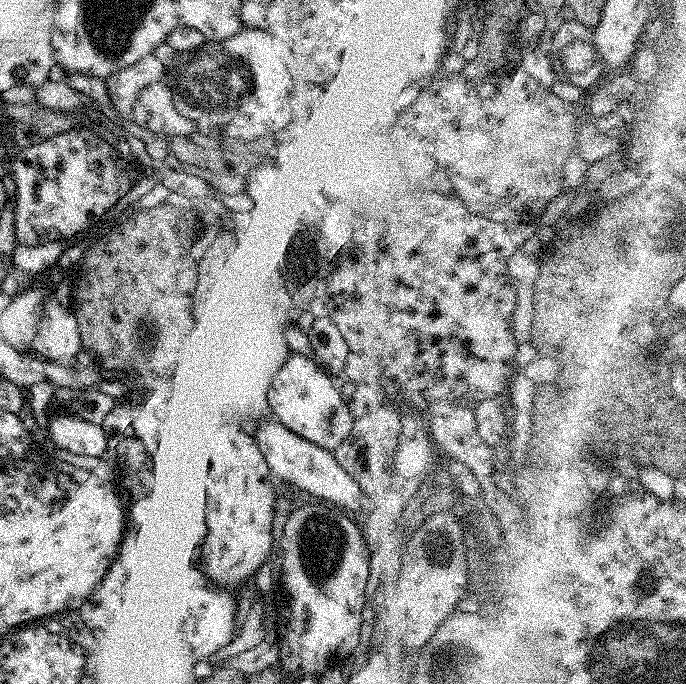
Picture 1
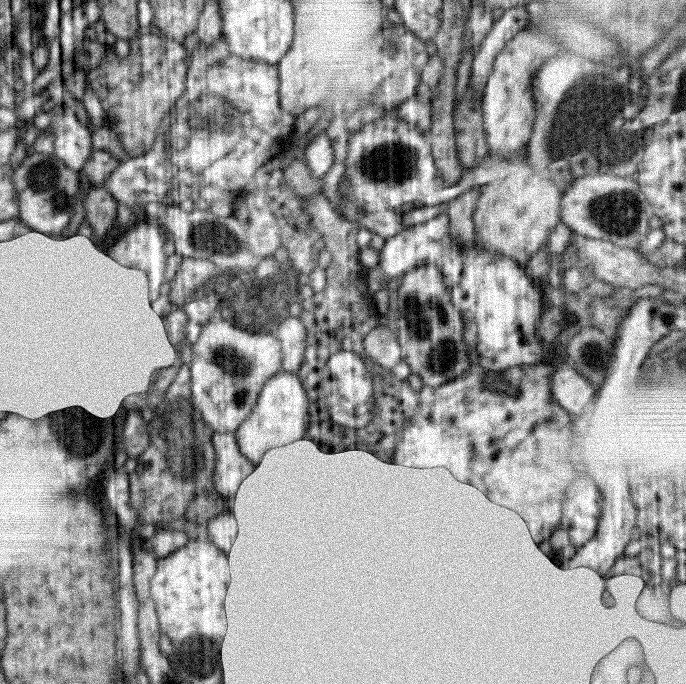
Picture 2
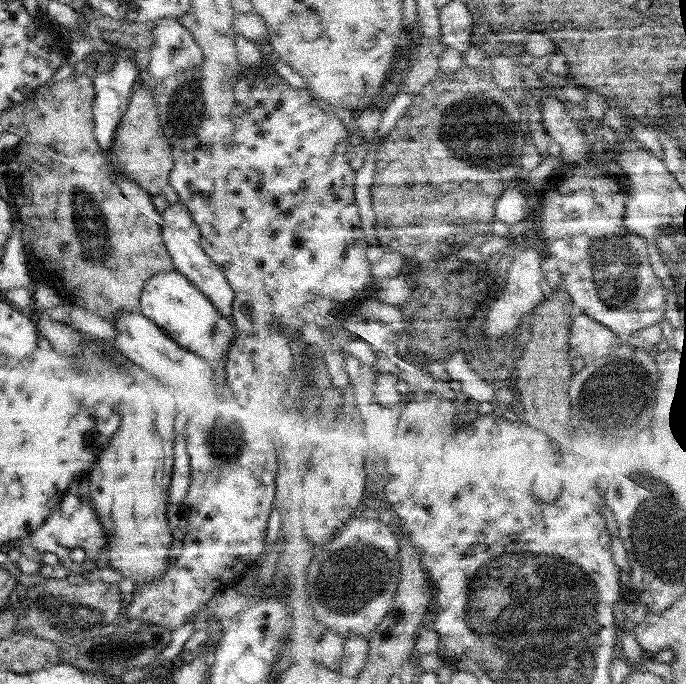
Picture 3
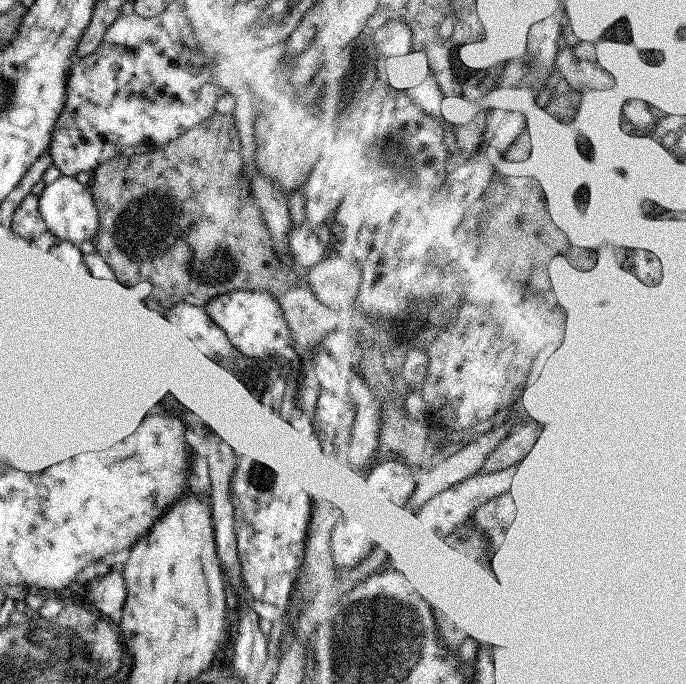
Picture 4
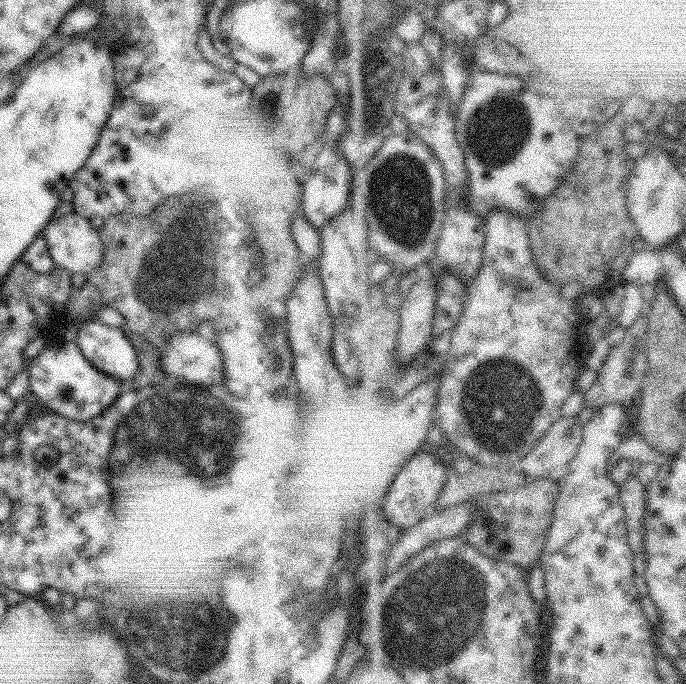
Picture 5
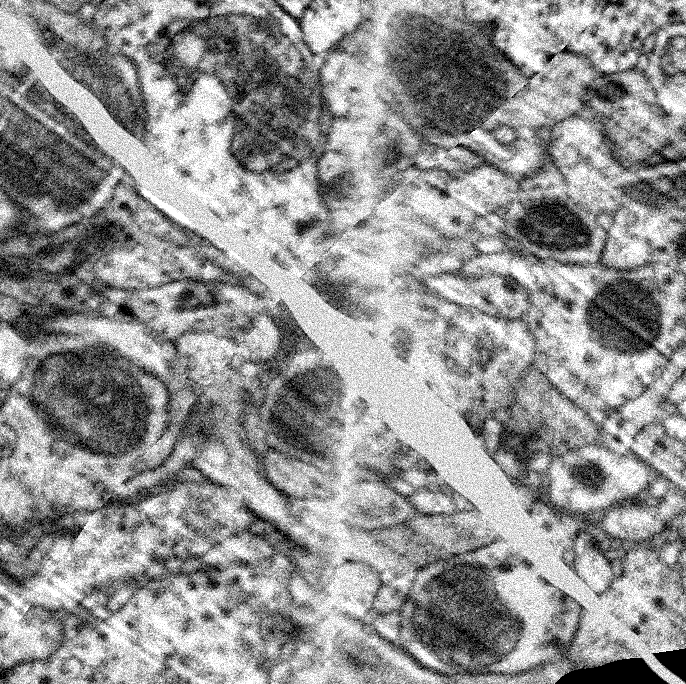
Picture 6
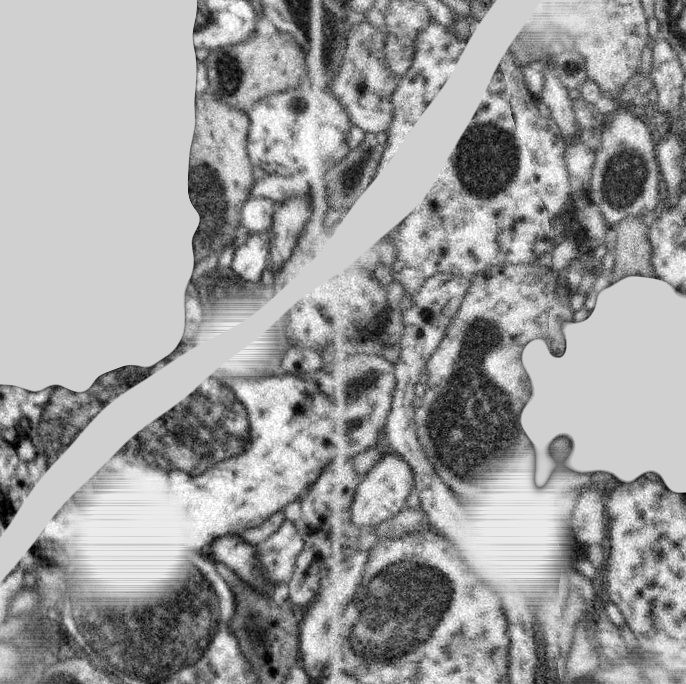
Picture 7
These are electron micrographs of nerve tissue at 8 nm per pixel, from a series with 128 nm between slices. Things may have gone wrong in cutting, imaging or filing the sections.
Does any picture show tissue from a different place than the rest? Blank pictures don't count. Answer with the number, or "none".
2

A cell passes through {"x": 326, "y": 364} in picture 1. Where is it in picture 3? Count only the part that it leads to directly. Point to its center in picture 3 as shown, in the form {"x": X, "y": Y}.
{"x": 178, "y": 219}

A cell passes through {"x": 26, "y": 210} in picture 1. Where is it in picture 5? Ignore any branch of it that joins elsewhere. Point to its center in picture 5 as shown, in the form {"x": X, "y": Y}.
{"x": 174, "y": 132}

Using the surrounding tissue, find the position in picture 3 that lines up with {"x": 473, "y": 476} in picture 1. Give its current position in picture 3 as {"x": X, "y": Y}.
{"x": 357, "y": 389}

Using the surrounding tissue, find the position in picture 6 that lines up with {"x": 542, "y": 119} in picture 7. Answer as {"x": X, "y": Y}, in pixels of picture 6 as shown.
{"x": 638, "y": 381}

